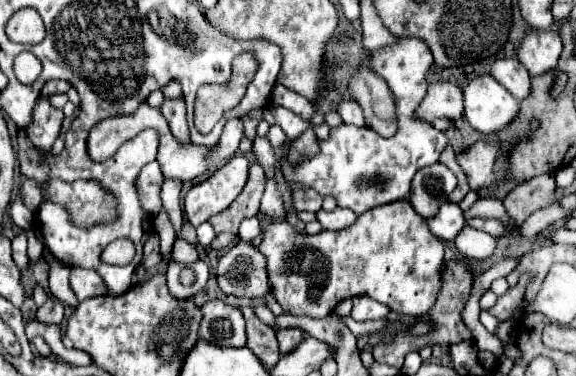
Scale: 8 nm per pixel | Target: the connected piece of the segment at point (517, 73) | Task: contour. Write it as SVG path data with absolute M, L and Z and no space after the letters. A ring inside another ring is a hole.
M517 58L497 60L491 68L491 76L499 84L503 84L517 100L527 98L529 88L531 88L531 78L529 78L529 72L525 70L525 66L521 66L521 62Z

